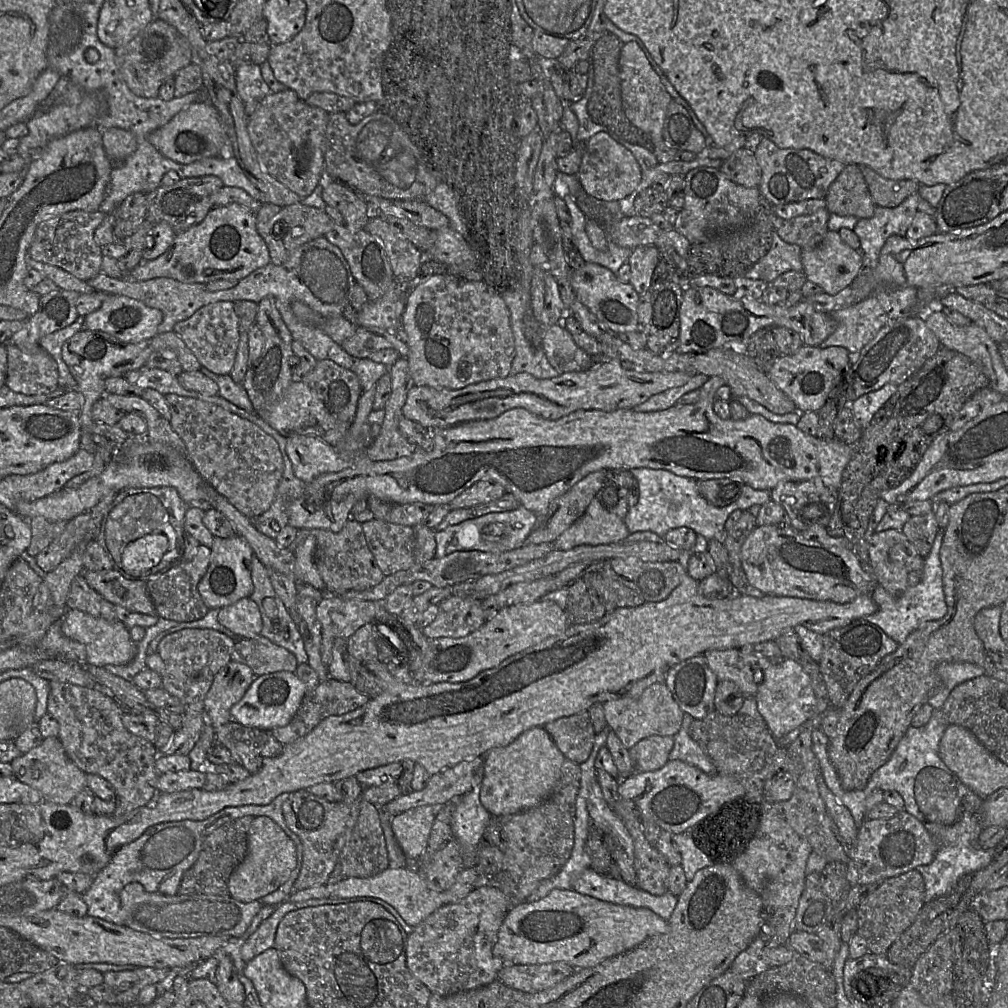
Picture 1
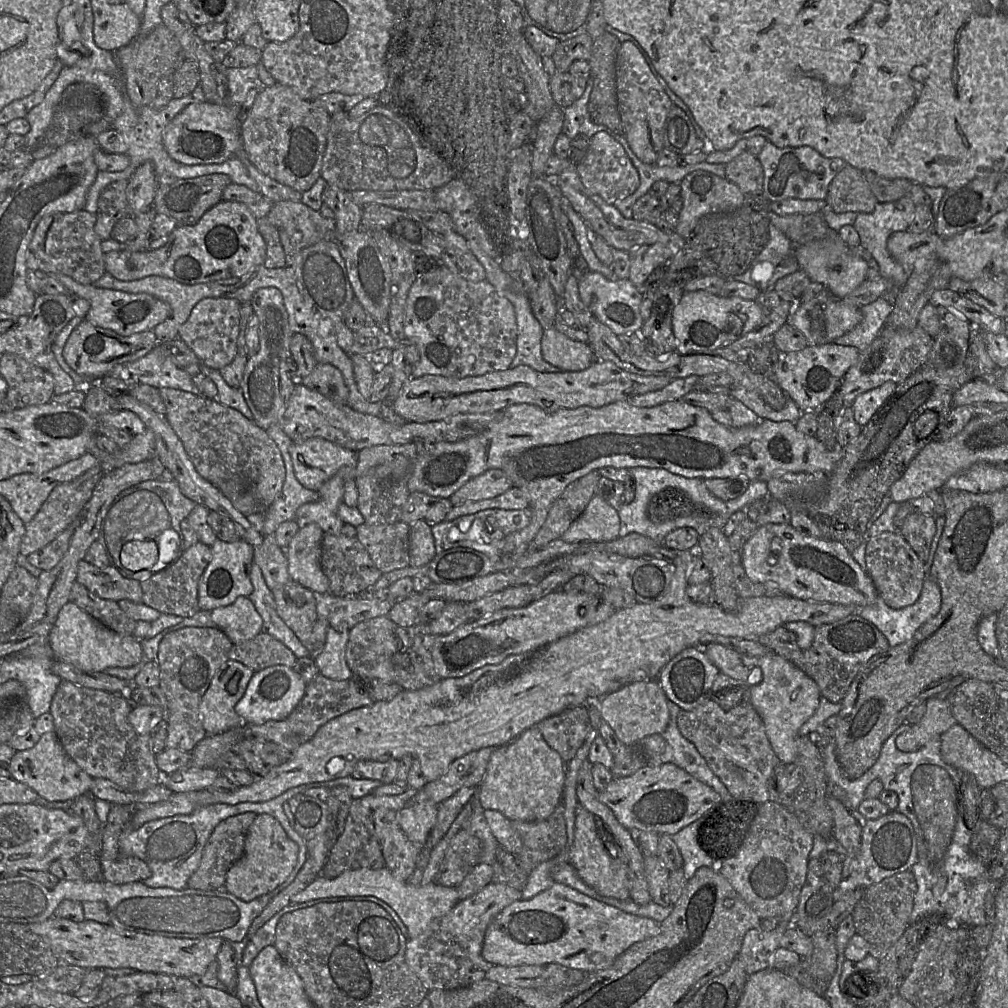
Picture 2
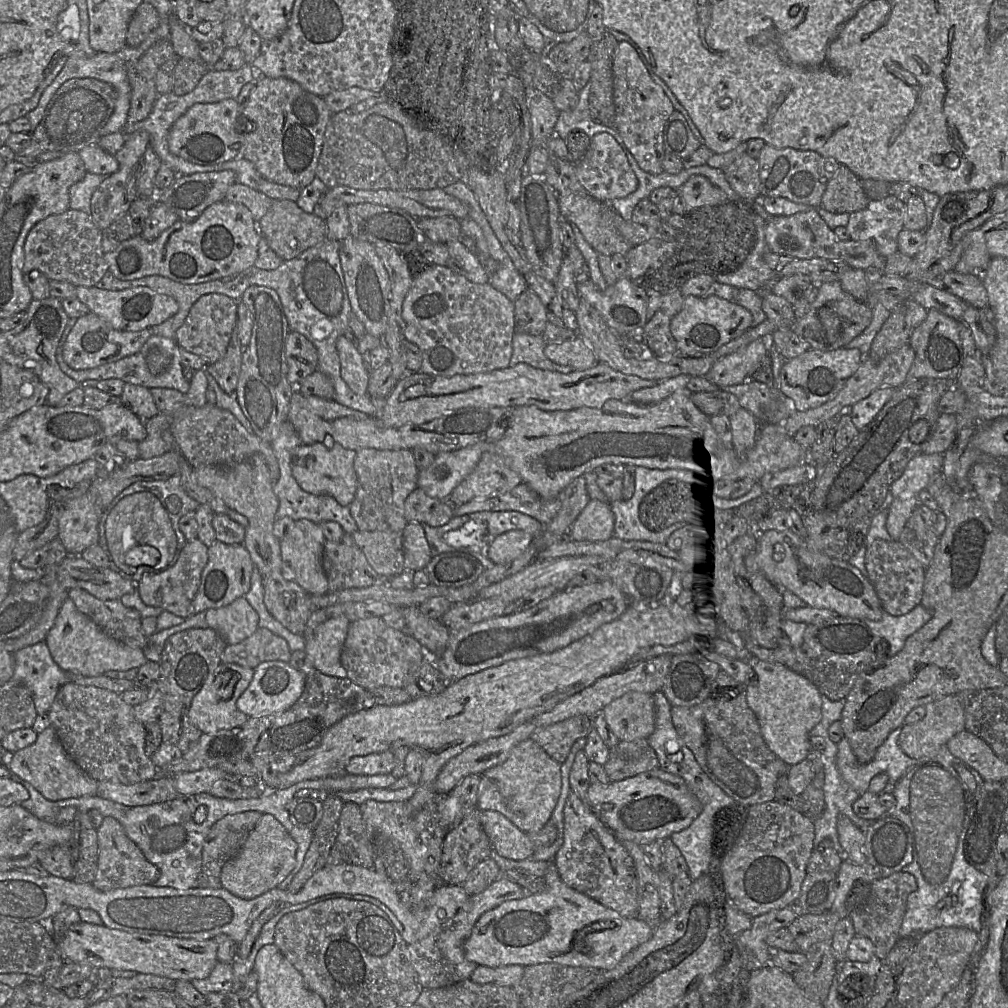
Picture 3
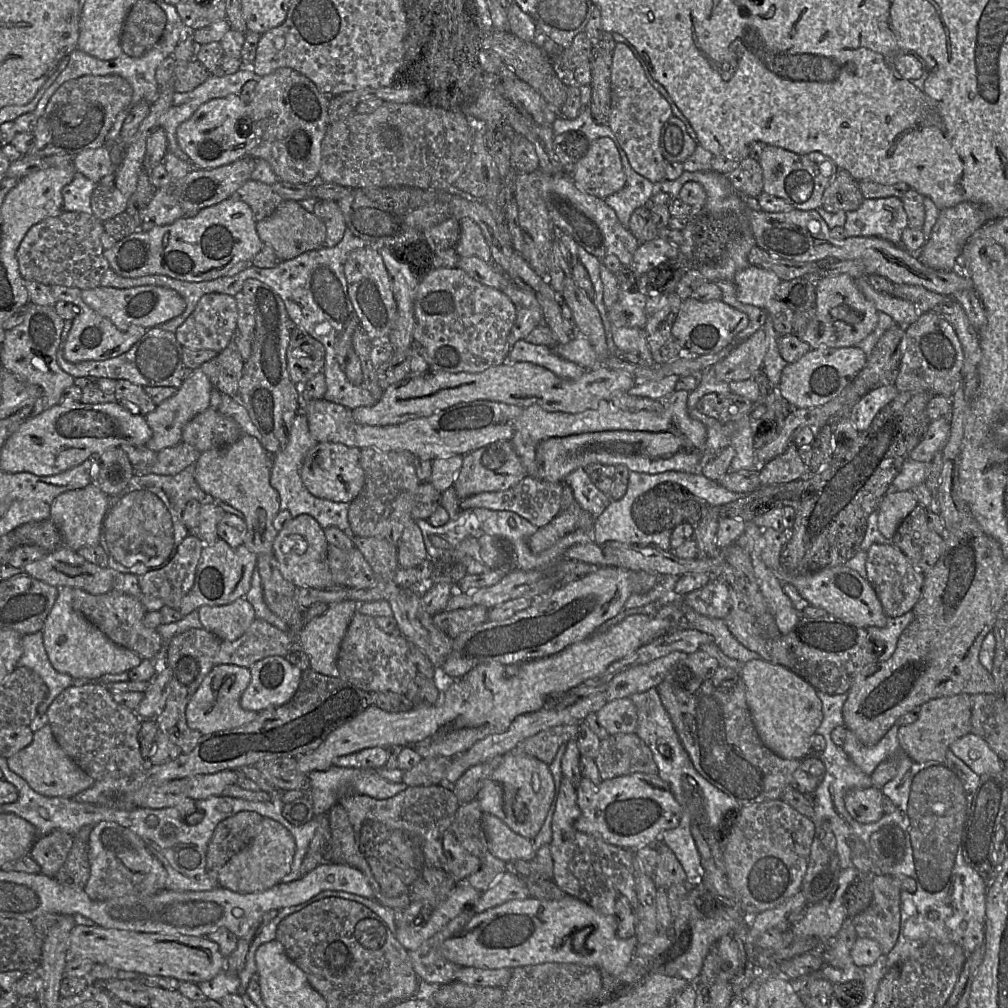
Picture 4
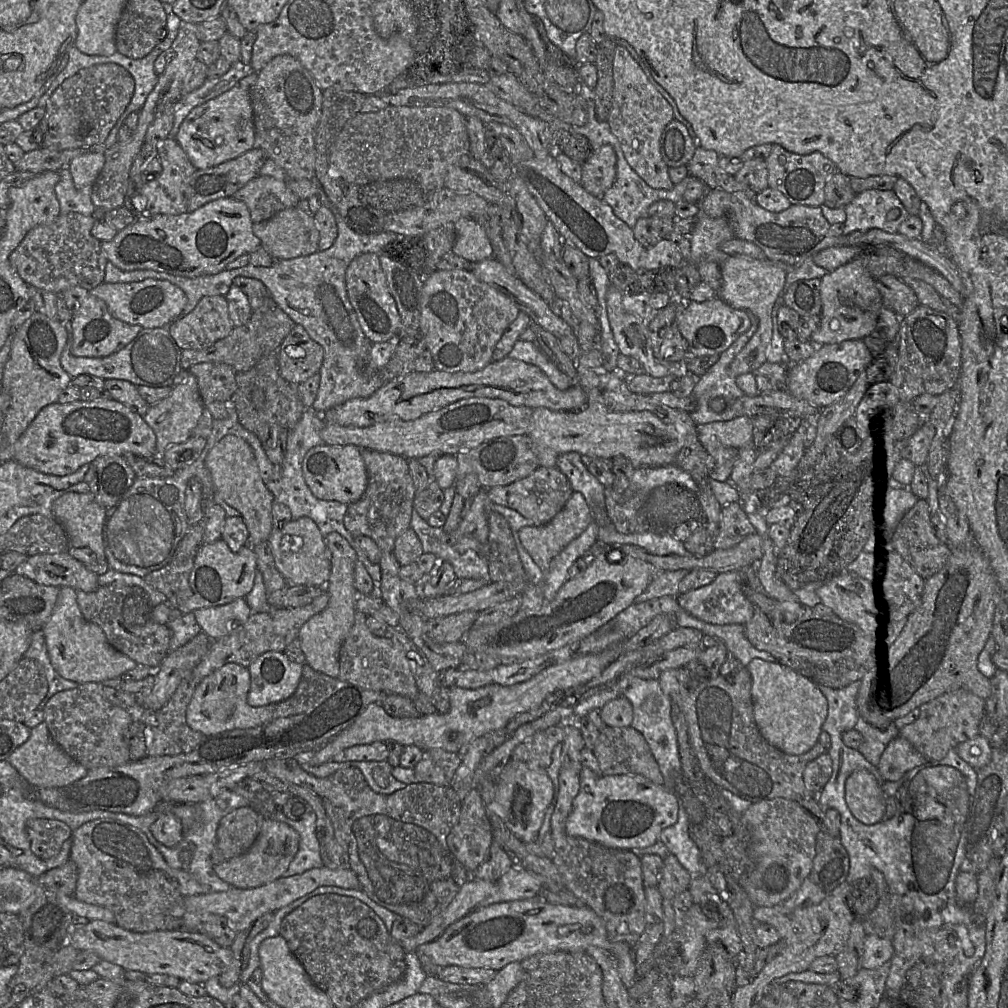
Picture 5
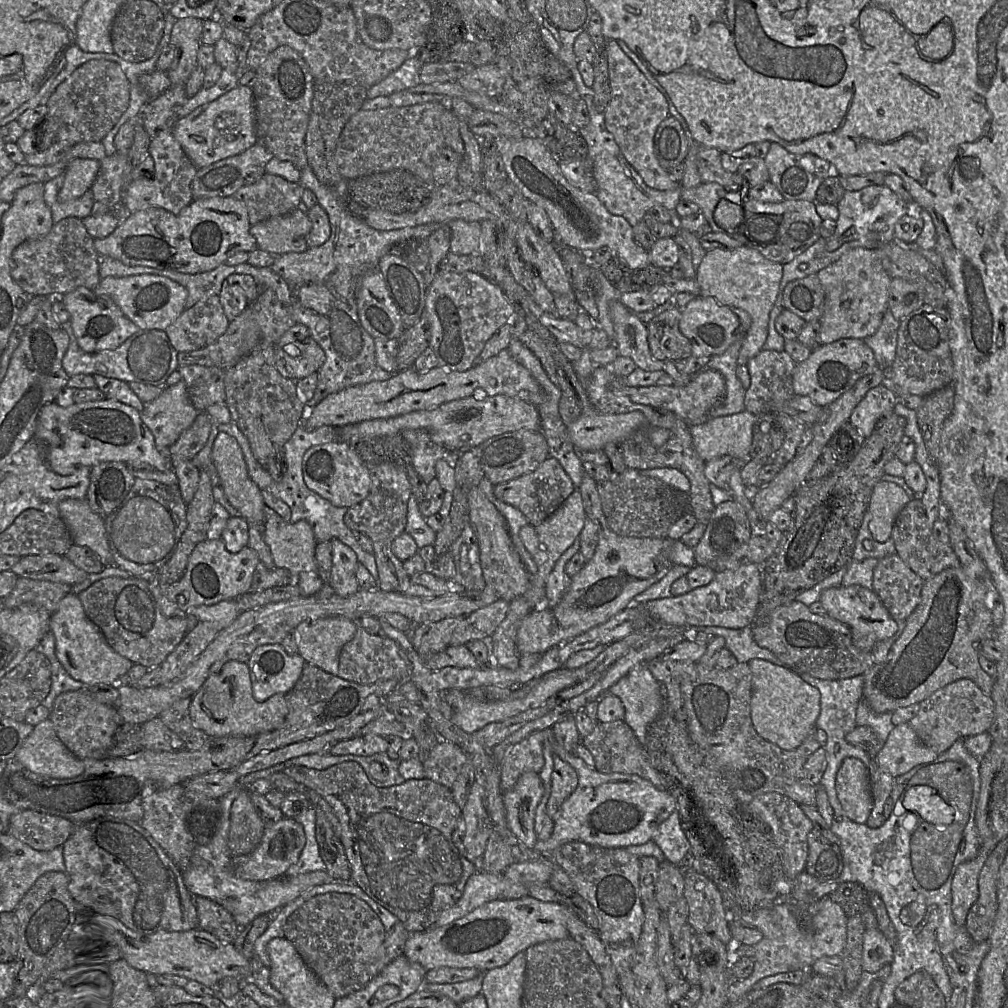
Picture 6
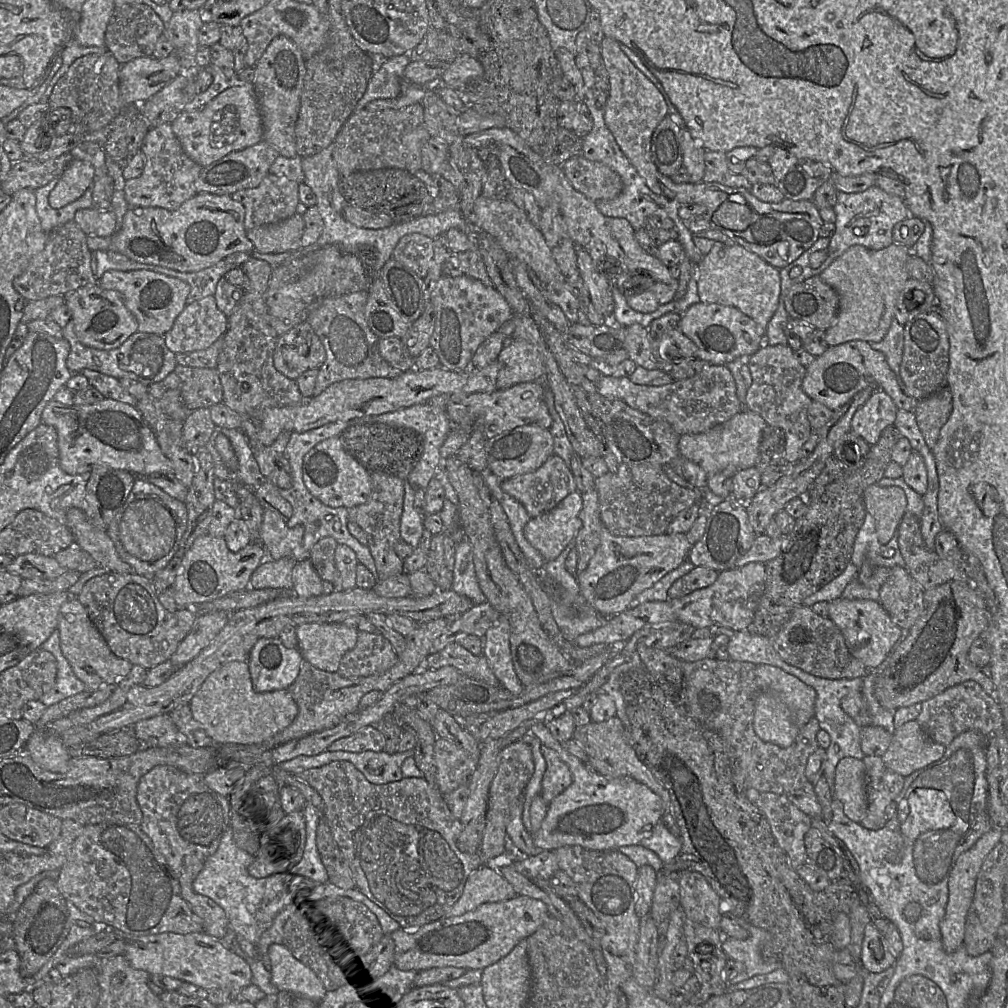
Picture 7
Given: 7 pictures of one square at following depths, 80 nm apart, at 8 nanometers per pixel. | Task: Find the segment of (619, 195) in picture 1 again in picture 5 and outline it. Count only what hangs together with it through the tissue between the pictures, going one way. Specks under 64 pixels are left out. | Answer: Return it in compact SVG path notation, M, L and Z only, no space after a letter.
M609 144L592 150L582 163L581 186L591 195L601 198L615 182L616 163L616 153Z

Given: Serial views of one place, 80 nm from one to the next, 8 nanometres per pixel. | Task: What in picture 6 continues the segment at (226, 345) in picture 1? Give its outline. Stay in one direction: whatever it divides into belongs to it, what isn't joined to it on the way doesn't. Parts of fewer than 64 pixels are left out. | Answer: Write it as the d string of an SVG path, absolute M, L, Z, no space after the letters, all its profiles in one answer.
M218 295L200 300L184 309L165 332L178 352L202 349L214 343L226 330L229 320Z

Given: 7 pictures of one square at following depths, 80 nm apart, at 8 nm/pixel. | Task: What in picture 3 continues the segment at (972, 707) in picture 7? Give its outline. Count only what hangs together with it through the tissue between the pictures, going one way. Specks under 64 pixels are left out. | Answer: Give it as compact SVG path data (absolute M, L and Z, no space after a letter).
M947 695L925 705L924 717L914 724L904 724L898 738L903 752L913 759L932 758L957 733L965 729L963 705L957 695Z

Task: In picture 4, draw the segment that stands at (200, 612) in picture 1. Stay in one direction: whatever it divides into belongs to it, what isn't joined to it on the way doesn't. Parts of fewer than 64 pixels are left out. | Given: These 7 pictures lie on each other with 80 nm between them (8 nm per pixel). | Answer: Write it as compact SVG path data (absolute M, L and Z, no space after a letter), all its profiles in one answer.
M189 533L165 566L138 577L142 592L178 609L182 599L193 586L204 545L196 533Z

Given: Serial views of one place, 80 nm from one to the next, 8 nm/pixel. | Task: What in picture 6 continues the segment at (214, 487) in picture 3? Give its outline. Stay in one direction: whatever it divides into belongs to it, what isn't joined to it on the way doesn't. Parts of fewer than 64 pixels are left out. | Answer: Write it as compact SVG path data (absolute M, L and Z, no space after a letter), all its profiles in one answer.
M220 432L212 446L212 462L217 470L225 496L229 503L239 512L248 524L265 523L265 503L262 490L255 484L248 475L247 465L243 452L237 440L225 432Z

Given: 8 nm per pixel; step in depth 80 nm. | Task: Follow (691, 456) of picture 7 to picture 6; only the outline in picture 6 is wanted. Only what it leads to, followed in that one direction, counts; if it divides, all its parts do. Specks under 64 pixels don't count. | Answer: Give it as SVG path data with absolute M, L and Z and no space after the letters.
M745 410L690 426L696 452L705 462L727 455L740 463L752 460L753 429L757 418L758 415Z

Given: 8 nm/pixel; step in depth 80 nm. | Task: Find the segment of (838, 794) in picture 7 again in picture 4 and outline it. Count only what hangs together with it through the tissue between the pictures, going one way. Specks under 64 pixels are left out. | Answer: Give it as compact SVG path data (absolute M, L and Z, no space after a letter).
M869 787L852 789L845 795L845 806L850 816L856 821L869 824L878 821L883 815L881 789Z

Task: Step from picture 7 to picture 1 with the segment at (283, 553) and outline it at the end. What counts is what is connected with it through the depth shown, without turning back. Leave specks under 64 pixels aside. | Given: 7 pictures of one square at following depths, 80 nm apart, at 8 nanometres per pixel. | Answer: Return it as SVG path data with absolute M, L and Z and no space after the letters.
M308 535L293 549L295 556L295 580L323 591L325 590L325 583L315 565L315 551L316 538L314 535Z

